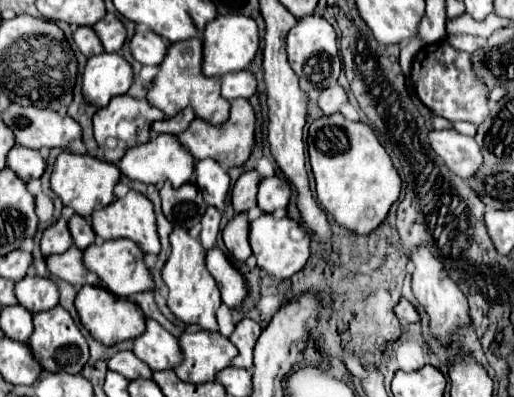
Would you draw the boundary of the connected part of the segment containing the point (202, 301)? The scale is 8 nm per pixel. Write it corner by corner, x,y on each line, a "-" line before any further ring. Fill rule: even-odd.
174,227
170,233
170,257
162,269
162,277
164,283
168,285
170,293
168,293
168,307
172,309
172,313
182,319
184,323
196,323
198,327
206,329
206,331
216,331
216,309
220,307
220,291
216,281
210,277
206,265
204,265
204,255
206,251
202,249
200,241
190,237
190,233
186,229

